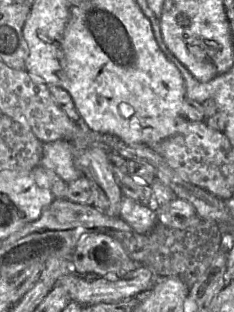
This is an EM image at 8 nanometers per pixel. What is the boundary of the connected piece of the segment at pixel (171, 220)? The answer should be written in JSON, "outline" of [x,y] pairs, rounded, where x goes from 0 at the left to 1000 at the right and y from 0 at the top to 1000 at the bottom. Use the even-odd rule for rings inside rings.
{"outline":[[[765,635],[658,663],[658,673],[675,718],[731,731],[791,734],[838,724],[863,705],[812,651]]]}

